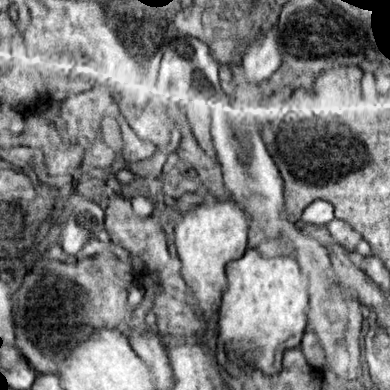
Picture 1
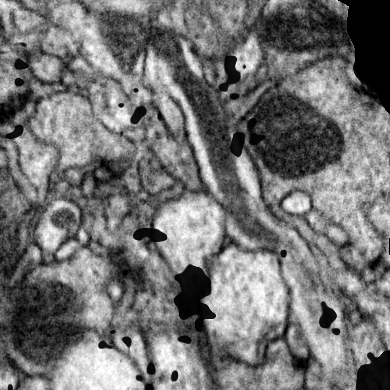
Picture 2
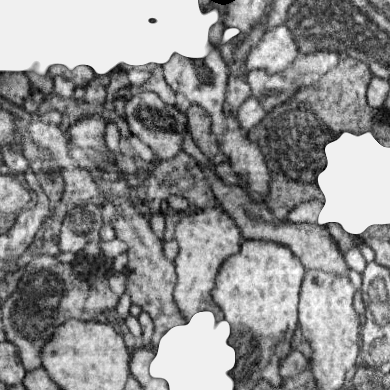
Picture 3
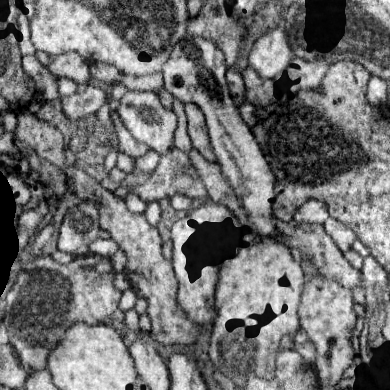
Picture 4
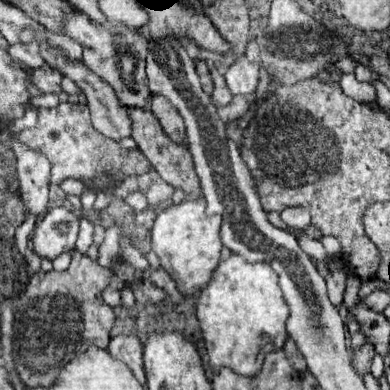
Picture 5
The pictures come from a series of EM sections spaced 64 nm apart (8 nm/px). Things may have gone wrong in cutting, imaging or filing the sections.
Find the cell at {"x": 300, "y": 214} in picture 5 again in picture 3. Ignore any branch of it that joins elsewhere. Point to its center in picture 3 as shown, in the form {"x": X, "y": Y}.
{"x": 313, "y": 212}

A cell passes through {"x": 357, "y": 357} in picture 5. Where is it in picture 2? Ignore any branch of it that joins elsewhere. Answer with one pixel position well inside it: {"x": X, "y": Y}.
{"x": 367, "y": 338}

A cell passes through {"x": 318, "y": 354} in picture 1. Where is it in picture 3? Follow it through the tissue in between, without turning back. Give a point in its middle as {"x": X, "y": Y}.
{"x": 300, "y": 343}

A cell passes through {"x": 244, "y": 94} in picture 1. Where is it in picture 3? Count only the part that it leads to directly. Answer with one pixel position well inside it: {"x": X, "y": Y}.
{"x": 271, "y": 91}

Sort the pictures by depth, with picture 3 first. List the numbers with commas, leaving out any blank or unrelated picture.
3, 4, 1, 2, 5

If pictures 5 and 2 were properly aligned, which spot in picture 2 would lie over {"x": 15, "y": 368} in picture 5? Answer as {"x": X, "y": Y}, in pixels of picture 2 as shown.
{"x": 17, "y": 359}

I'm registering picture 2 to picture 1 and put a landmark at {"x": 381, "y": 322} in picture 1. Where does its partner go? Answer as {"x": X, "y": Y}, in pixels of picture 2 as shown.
{"x": 363, "y": 309}

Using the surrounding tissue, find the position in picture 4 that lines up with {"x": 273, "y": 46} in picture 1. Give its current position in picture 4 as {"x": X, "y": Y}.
{"x": 279, "y": 47}

